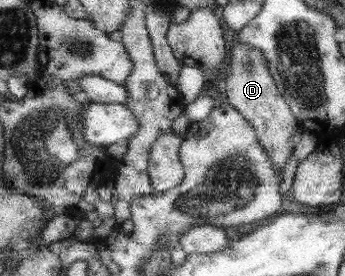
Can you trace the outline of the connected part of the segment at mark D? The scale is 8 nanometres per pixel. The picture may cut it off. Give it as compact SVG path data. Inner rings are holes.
M237 42L232 47L230 62L227 65L228 69L223 83L224 90L227 92L228 104L237 109L244 119L252 125L257 140L269 155L269 161L273 168L282 170L290 158L292 144L299 138L294 138L294 134L292 134L296 128L295 116L289 105L285 103L277 85L274 84L273 77L269 75L265 58L257 48Z

